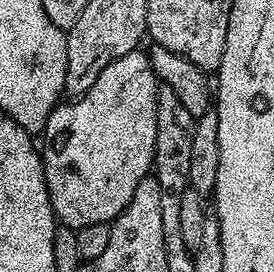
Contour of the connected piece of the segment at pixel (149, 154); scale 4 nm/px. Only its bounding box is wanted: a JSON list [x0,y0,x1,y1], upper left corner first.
[41,49,157,229]

